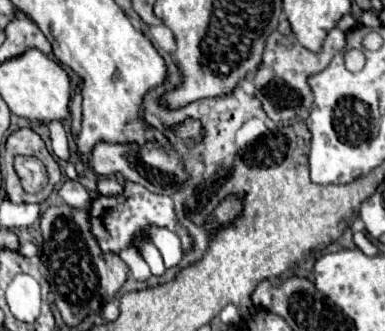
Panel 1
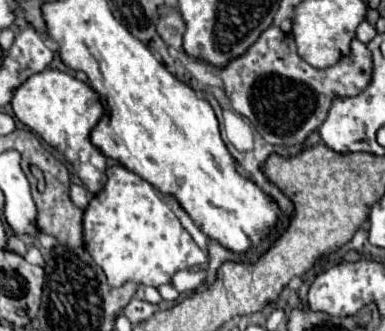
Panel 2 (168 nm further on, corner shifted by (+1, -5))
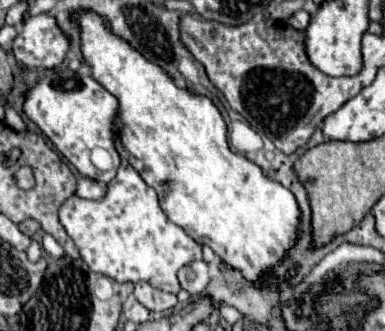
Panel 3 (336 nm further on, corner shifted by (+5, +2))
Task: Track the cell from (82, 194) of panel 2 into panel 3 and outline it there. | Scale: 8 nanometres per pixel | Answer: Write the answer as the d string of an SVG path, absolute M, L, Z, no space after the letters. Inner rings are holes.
M82 178L78 182L78 190L76 194L80 198L90 198L90 200L102 200L102 196L106 196L106 184L104 182L98 182L98 180L92 180L92 178Z

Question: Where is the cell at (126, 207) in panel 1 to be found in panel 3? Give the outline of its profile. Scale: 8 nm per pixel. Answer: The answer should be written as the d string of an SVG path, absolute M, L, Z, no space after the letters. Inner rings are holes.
M122 160L116 178L108 184L108 194L102 200L70 196L62 202L58 218L88 268L116 282L136 284L144 280L158 290L178 294L178 270L194 260L202 260L202 246L168 220L154 188L150 188L126 160Z

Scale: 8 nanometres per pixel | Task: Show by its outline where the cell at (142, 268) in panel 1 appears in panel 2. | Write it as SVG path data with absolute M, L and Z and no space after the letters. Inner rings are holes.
M140 285L138 291L136 291L136 297L144 299L144 301L150 301L150 303L160 303L162 301L158 291L154 287L148 287L148 285Z

